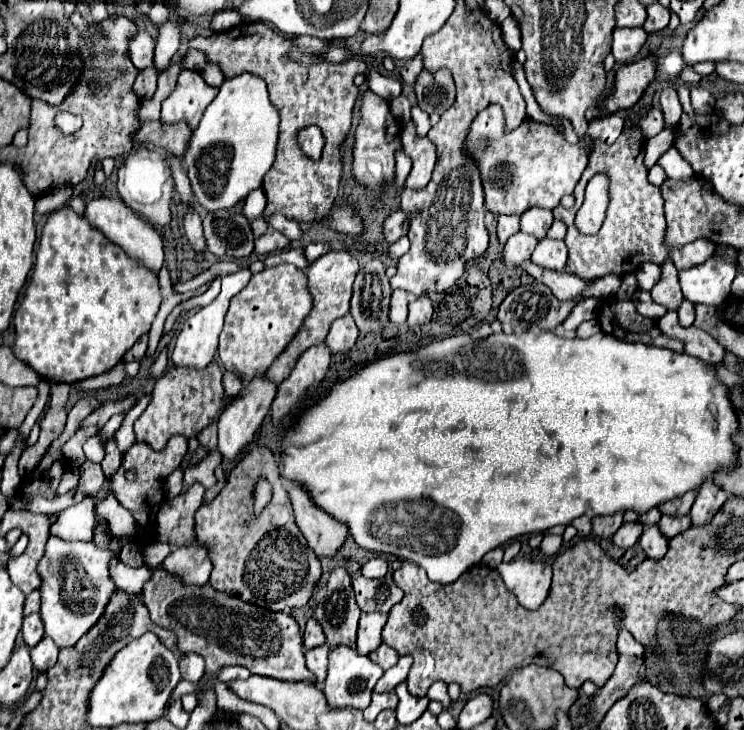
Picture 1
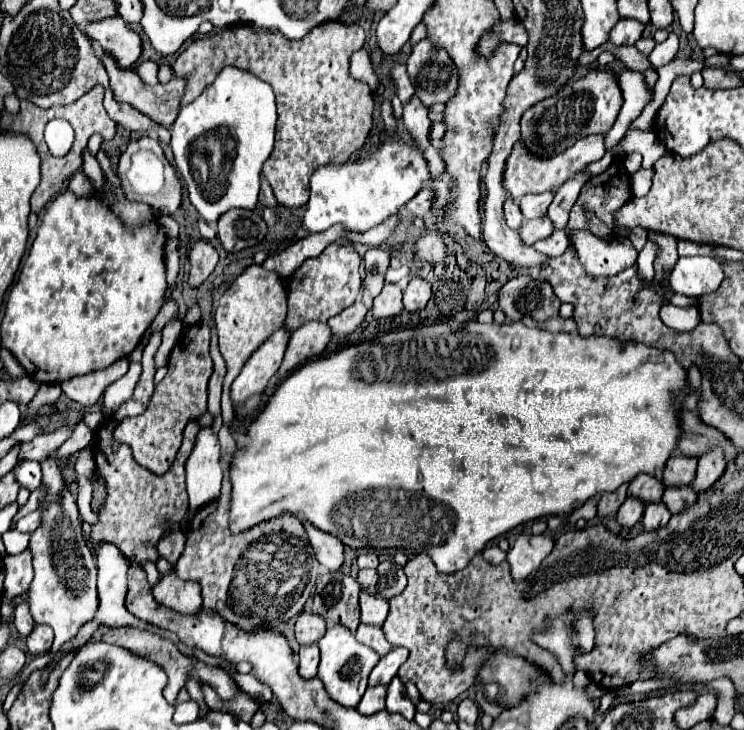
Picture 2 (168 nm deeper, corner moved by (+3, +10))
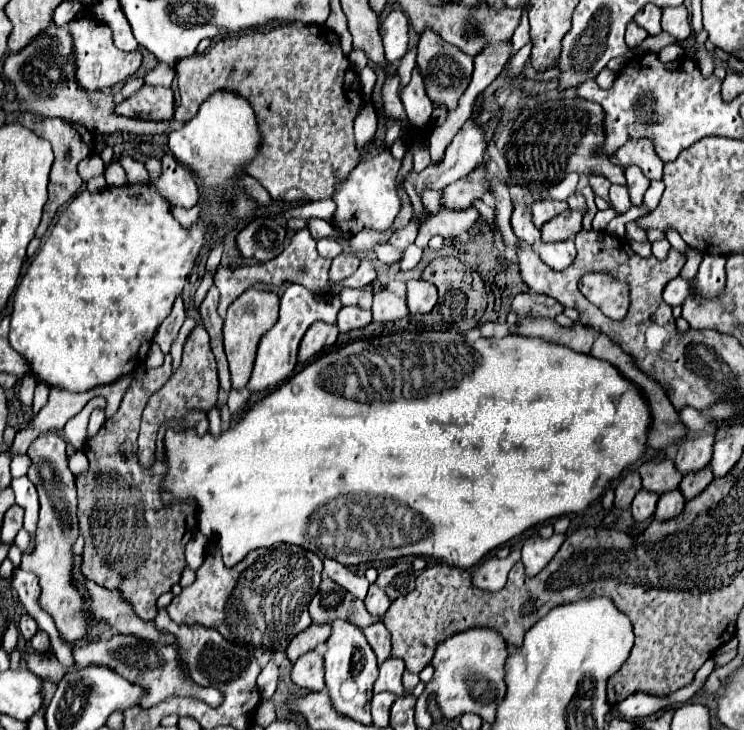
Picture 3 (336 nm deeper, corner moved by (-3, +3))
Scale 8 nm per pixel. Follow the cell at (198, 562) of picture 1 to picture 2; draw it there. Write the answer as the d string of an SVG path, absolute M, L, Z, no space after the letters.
M176 570L160 574L158 586L152 588L152 594L160 604L170 606L172 610L178 610L182 614L194 614L202 608L202 594L198 582L182 582Z

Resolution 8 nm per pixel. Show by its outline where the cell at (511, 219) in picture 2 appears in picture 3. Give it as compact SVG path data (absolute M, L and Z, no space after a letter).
M514 205L514 211L512 211L512 229L514 229L514 233L516 233L516 237L520 241L526 241L530 245L540 241L540 231L534 227L534 223L532 223L532 211L526 205Z

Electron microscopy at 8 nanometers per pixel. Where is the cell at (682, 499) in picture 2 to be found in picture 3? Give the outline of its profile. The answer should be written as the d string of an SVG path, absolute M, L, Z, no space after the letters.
M710 465L704 467L704 469L700 469L700 473L686 473L684 479L680 481L680 491L682 491L684 497L690 501L690 499L694 499L696 495L700 495L700 493L710 485L712 479L714 479L714 475L712 475Z

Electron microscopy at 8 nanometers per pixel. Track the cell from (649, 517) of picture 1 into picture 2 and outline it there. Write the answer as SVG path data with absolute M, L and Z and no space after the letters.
M640 474L640 476L636 476L636 478L630 482L628 494L634 496L634 498L644 500L646 504L652 504L652 502L660 502L660 498L662 498L662 494L664 494L664 486L662 486L662 482L658 482L654 476Z

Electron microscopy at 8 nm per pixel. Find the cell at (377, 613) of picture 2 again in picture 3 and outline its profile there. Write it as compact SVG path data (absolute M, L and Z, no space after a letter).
M370 585L370 591L368 591L368 597L364 599L364 603L366 603L366 607L368 607L368 611L372 613L372 615L384 615L386 611L388 611L388 607L390 607L390 599L388 599L388 595L378 587L378 585Z

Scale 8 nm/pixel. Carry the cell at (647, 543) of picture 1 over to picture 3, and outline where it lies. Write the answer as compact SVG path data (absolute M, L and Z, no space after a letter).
M674 489L672 493L664 493L664 495L660 495L660 501L658 501L654 517L656 519L672 519L672 517L682 513L684 503L686 501L684 501L684 495L680 493L680 489Z

